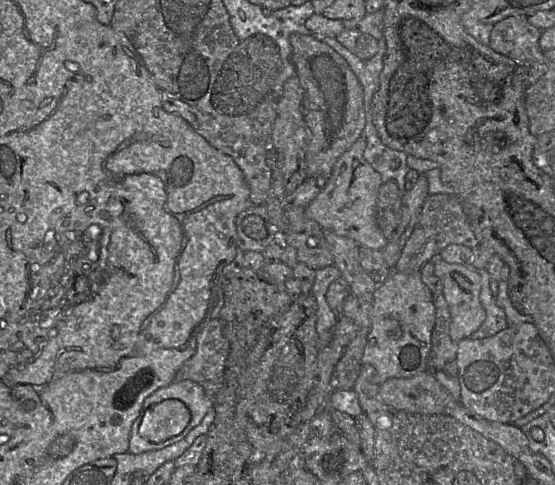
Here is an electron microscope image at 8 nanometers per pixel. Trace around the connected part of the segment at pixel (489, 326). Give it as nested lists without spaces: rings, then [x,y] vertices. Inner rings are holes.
[[[488,270],[479,271],[481,276],[480,302],[486,311],[482,325],[469,338],[477,340],[491,337],[508,327],[504,310],[499,307],[490,289],[490,275]]]

